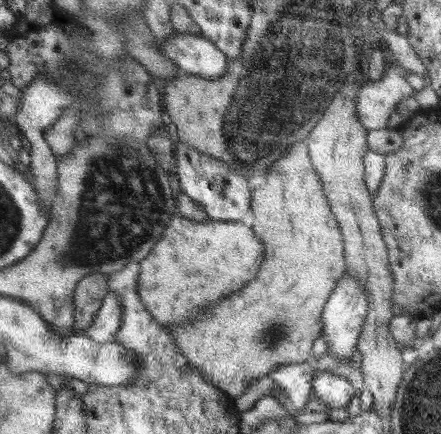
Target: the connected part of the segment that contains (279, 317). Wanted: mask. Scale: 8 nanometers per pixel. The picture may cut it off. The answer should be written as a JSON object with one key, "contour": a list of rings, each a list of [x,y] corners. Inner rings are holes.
{"contour":[[[305,140],[293,144],[291,150],[289,150],[283,158],[279,158],[279,160],[269,168],[268,178],[265,185],[253,189],[251,212],[253,213],[254,218],[252,230],[255,232],[255,236],[259,237],[264,243],[265,248],[261,268],[257,271],[257,276],[253,279],[253,282],[248,282],[245,288],[241,288],[239,292],[235,292],[235,294],[231,294],[229,298],[221,300],[219,304],[209,306],[207,312],[203,312],[201,318],[195,318],[195,320],[191,320],[191,322],[187,322],[187,324],[177,324],[175,330],[173,330],[173,326],[169,326],[169,336],[175,340],[177,348],[181,350],[190,366],[197,368],[197,371],[201,373],[201,376],[203,376],[207,382],[214,384],[217,388],[220,388],[232,398],[240,397],[245,388],[252,384],[253,380],[257,380],[257,378],[263,376],[263,374],[269,374],[269,372],[275,370],[277,366],[281,366],[281,364],[302,363],[311,358],[311,347],[323,332],[323,320],[321,319],[321,316],[325,309],[327,299],[331,296],[331,292],[335,290],[337,280],[339,280],[339,278],[341,278],[346,272],[345,256],[343,254],[343,251],[345,250],[339,224],[337,224],[333,212],[329,209],[322,183],[318,178],[318,174],[315,173],[315,170],[313,169],[313,164],[311,164],[309,148],[307,148]]]}

